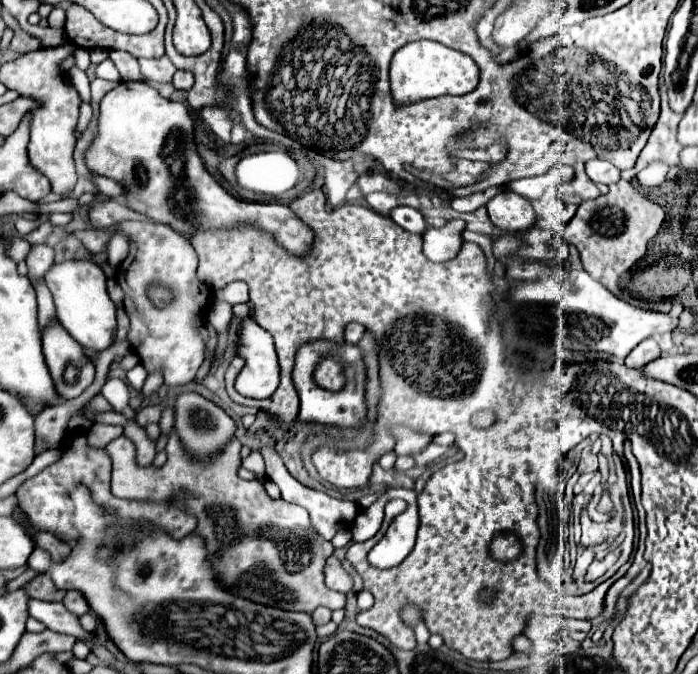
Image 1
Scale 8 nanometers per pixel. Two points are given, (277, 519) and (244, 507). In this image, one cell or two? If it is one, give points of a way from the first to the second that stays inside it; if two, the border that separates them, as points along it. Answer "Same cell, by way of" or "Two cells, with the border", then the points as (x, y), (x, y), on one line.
Same cell, by way of (261, 512)

